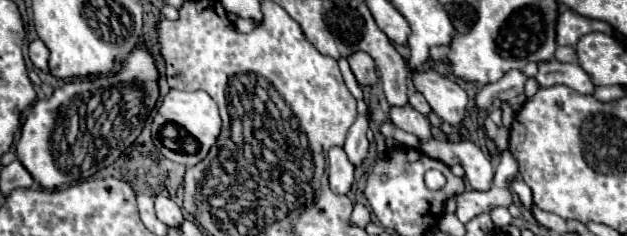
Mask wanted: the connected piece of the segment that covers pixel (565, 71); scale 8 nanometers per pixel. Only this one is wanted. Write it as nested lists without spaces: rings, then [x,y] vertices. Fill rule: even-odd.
[[[549,60],[549,62],[539,62],[539,74],[535,76],[539,86],[553,86],[553,84],[565,84],[573,90],[577,90],[579,94],[593,94],[595,86],[591,82],[591,78],[587,76],[587,72],[577,64],[563,64],[557,60]]]

